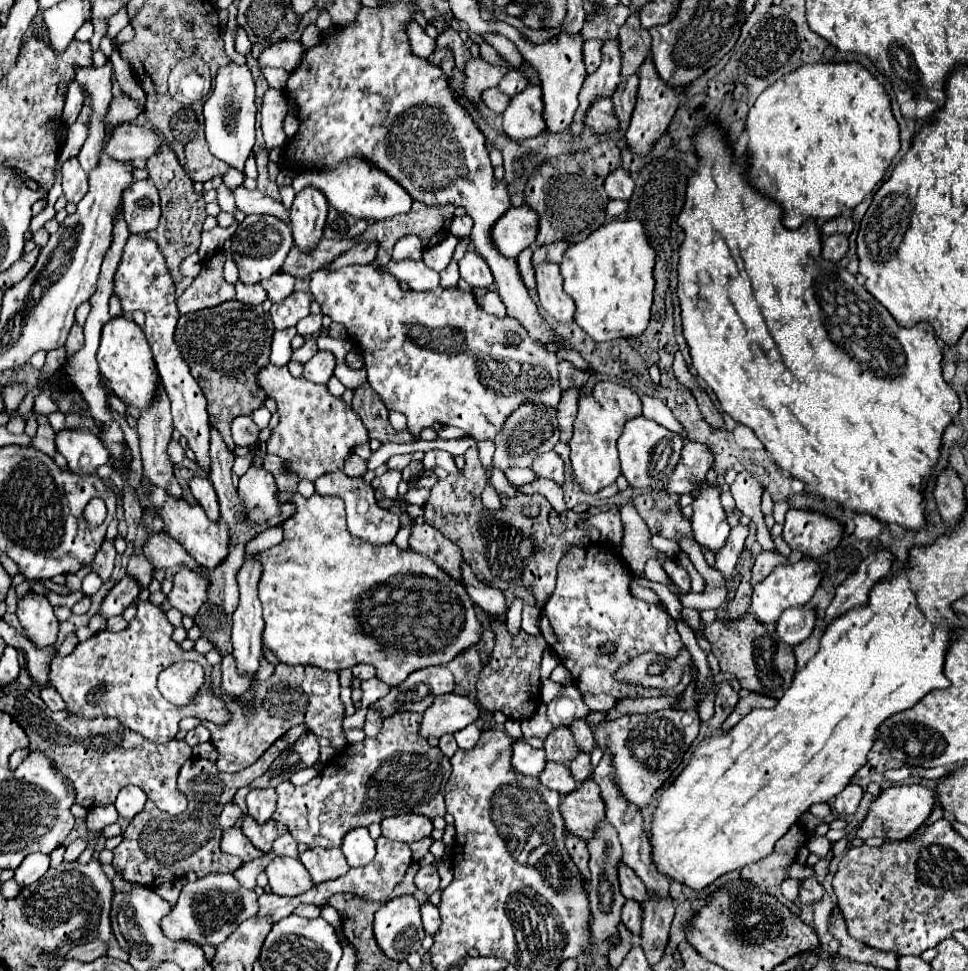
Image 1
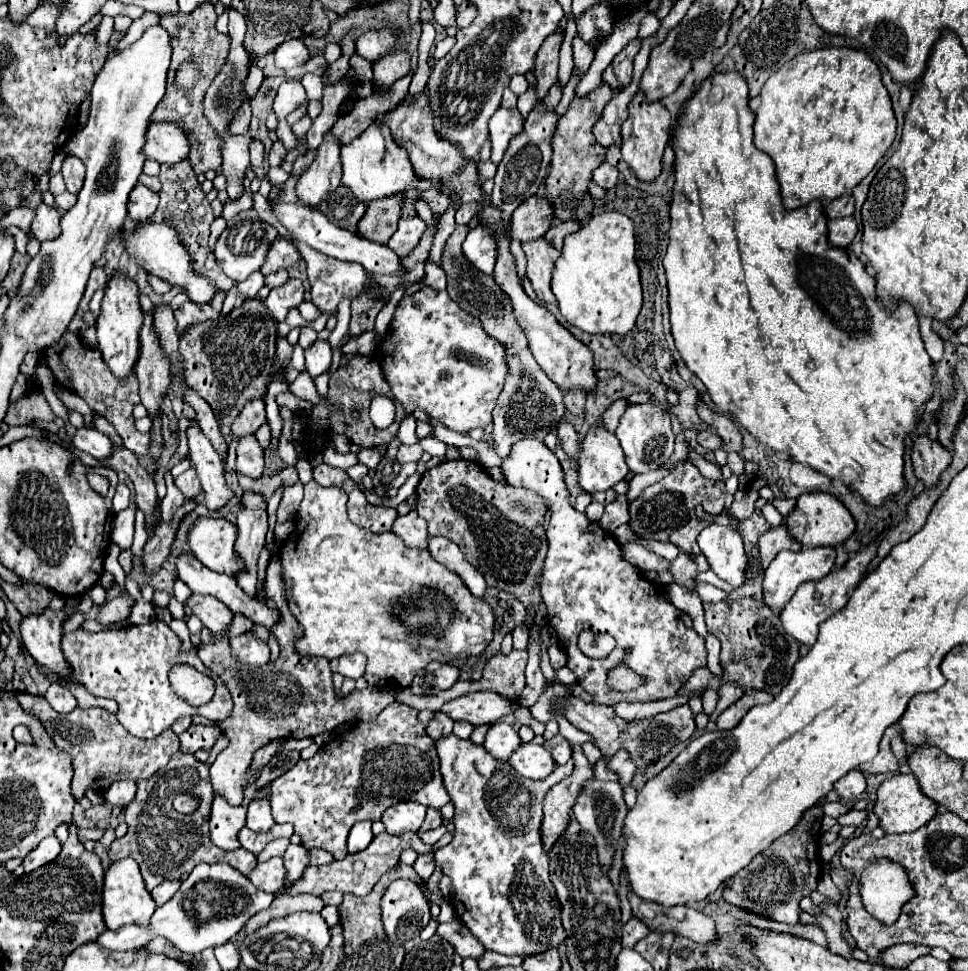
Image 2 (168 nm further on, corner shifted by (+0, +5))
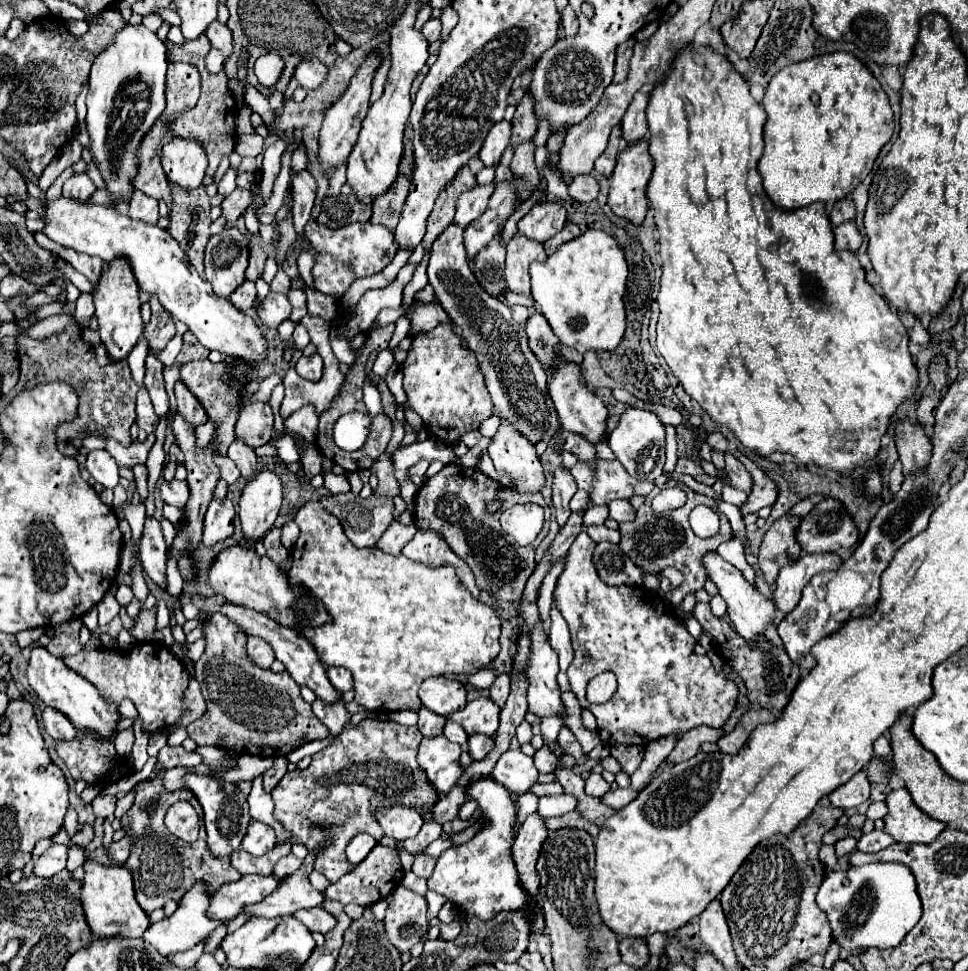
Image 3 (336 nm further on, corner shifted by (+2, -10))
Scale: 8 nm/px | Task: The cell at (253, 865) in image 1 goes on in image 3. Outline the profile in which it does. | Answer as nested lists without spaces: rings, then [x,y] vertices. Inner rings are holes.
[[[288,855],[288,857],[280,859],[280,863],[276,863],[276,867],[274,867],[274,875],[276,875],[276,877],[292,875],[292,873],[296,873],[296,871],[300,869],[300,865],[302,865],[300,859],[296,859],[294,855]]]

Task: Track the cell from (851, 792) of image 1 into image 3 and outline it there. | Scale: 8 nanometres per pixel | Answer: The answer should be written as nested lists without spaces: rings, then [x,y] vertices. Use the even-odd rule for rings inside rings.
[[[866,767],[860,769],[848,783],[840,785],[836,791],[832,791],[828,797],[832,801],[834,807],[842,807],[842,809],[850,809],[850,807],[858,807],[860,803],[864,803],[870,795],[870,783],[866,779]]]

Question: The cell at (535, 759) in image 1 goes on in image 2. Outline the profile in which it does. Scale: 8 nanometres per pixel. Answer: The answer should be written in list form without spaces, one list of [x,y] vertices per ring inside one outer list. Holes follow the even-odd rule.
[[[496,722],[496,726],[492,724],[492,728],[488,730],[488,736],[486,736],[486,750],[498,758],[498,760],[504,760],[508,762],[510,756],[520,748],[522,740],[518,736],[518,732],[510,726],[510,724],[504,724],[504,722]]]

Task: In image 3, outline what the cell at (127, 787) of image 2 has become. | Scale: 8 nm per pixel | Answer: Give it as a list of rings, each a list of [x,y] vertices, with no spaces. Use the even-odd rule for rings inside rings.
[[[100,793],[94,797],[94,801],[90,803],[92,809],[94,809],[94,815],[96,817],[110,817],[114,813],[114,807],[116,807],[116,797],[114,795],[106,795],[106,793]]]

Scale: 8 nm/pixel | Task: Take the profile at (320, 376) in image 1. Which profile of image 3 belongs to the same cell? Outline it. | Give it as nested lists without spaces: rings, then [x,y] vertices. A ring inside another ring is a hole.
[[[316,353],[312,357],[306,357],[302,355],[296,365],[294,365],[296,373],[302,377],[302,379],[308,379],[308,381],[318,381],[322,377],[322,357]]]

